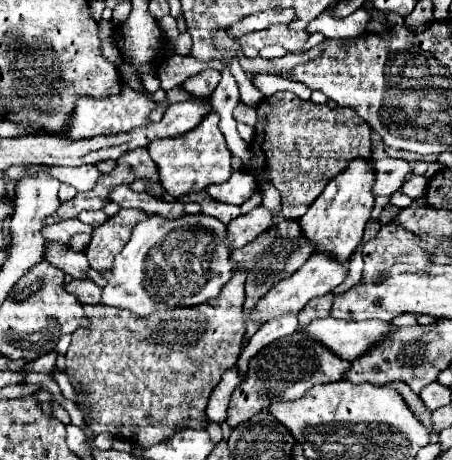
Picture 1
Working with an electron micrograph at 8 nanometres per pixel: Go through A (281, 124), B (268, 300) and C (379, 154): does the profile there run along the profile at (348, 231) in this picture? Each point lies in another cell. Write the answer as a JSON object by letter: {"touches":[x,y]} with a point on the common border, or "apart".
{"A":{"touches":[331,179]},"B":{"touches":[330,257]},"C":{"touches":[375,177]}}

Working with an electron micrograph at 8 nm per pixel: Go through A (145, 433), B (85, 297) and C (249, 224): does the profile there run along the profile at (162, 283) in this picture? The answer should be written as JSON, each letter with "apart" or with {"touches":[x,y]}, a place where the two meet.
{"A":{"touches":[124,309]},"B":{"touches":[100,294]},"C":{"touches":[227,239]}}

